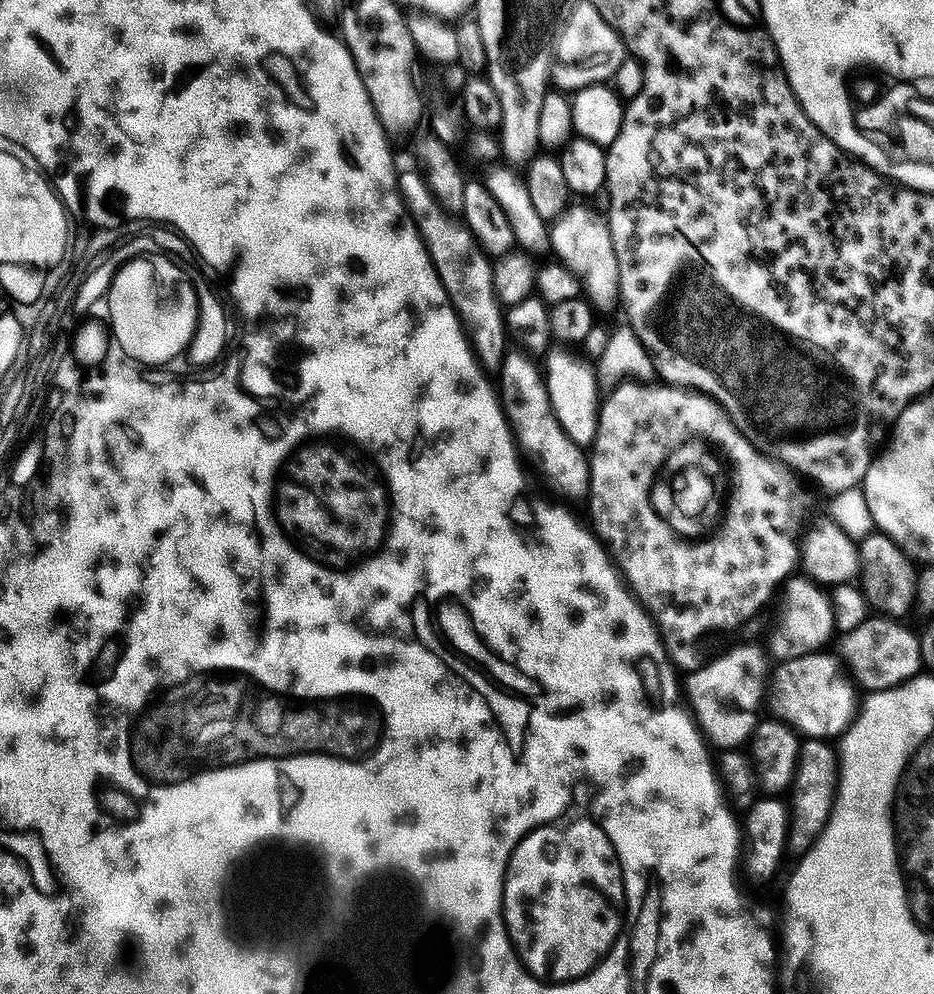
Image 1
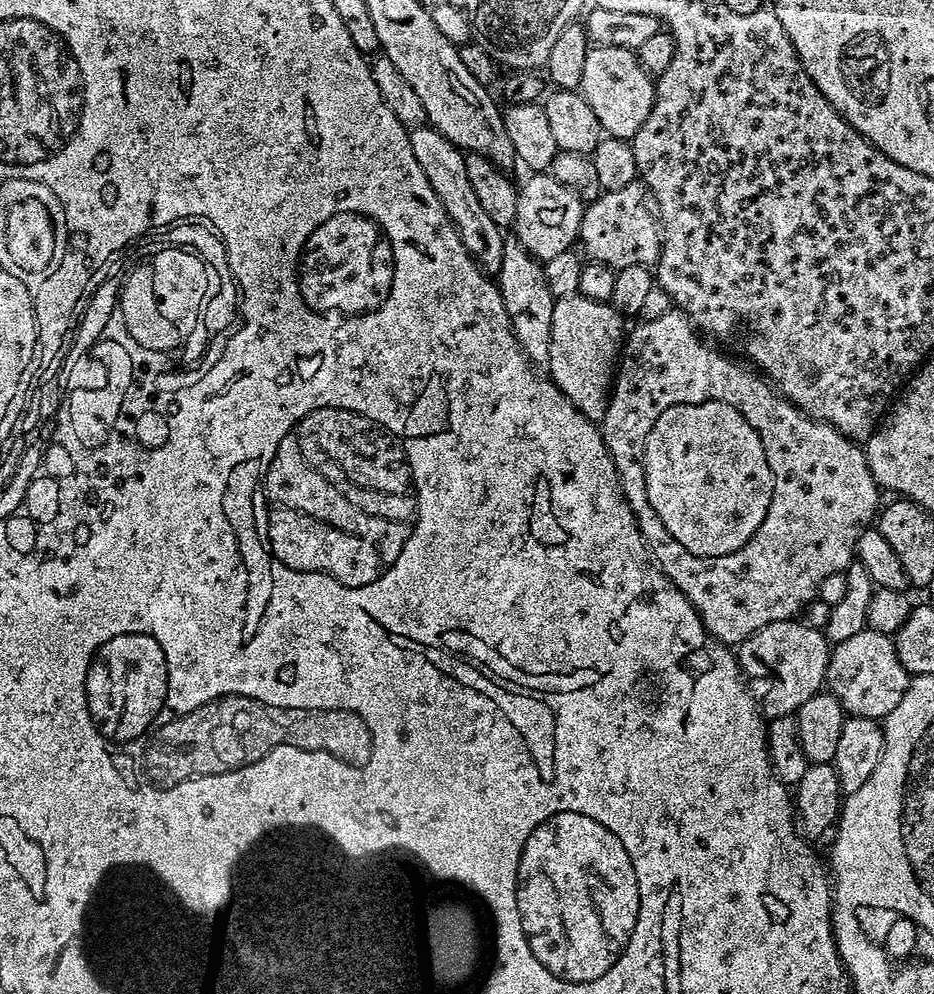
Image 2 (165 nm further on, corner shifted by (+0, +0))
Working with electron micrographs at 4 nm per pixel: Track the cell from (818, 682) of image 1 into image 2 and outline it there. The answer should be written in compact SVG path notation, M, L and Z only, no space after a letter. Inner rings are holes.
M865 627L854 634L854 638L846 638L831 649L826 688L848 716L883 721L890 710L898 706L909 683L909 674L896 658L896 646L891 636L883 636Z

